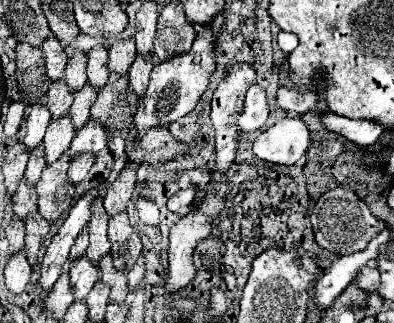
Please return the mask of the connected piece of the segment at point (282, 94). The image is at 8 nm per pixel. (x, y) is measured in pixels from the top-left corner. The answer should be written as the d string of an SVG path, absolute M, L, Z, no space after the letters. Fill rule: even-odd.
M280 86L278 92L276 92L276 98L278 98L278 106L286 112L296 112L296 114L304 114L312 108L316 108L316 102L318 102L318 96L314 92L308 92L308 90L294 90L294 88L284 88Z

